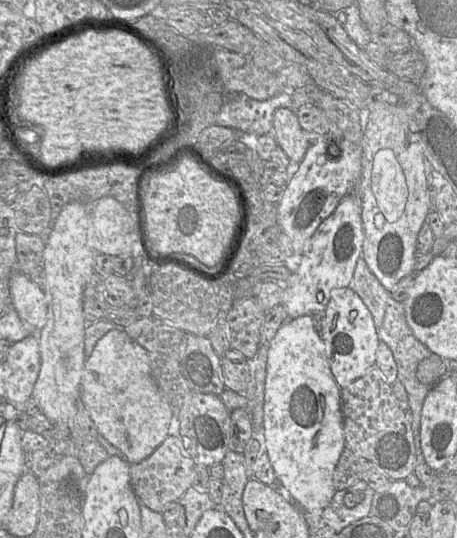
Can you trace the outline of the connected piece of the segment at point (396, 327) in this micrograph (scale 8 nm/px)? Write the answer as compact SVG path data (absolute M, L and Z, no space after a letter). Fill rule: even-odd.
M389 295L386 304L386 314L381 327L378 329L380 341L385 342L391 349L398 369L398 379L401 380L408 393L409 404L412 409L412 430L416 447L416 455L423 454L421 441L421 414L426 396L431 387L421 383L416 375L417 366L421 360L433 354L413 334L406 318L404 303Z

